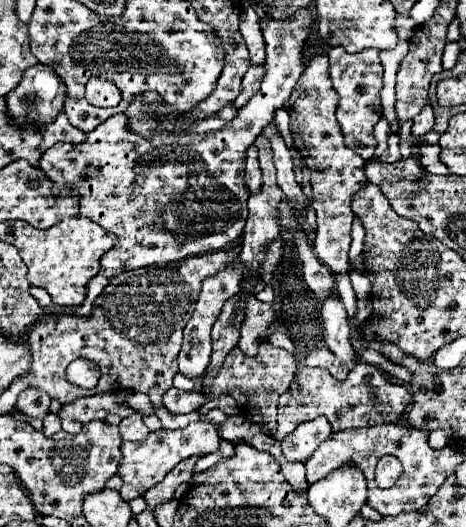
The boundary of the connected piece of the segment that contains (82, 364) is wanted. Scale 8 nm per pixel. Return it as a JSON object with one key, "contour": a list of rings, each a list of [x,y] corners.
{"contour":[[[79,358],[79,360],[73,360],[67,368],[67,382],[73,384],[73,386],[81,386],[81,388],[95,388],[97,386],[97,380],[99,380],[101,372],[99,372],[99,366],[91,360],[85,360],[85,358]]]}

